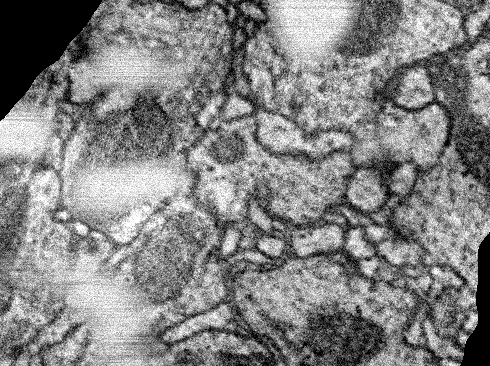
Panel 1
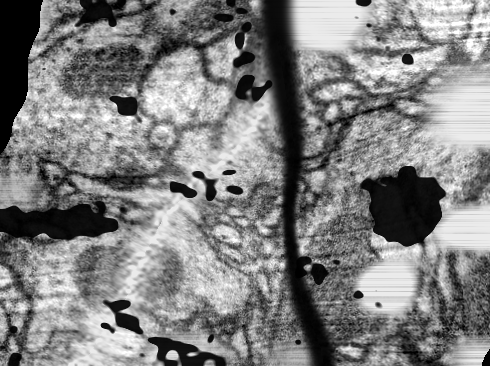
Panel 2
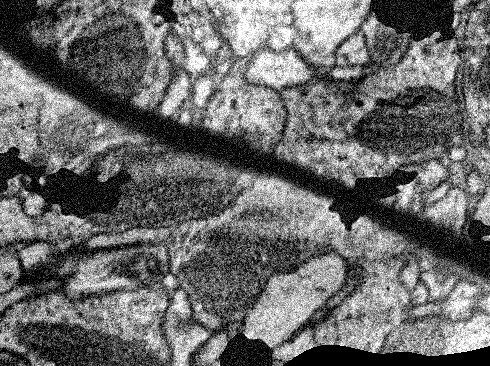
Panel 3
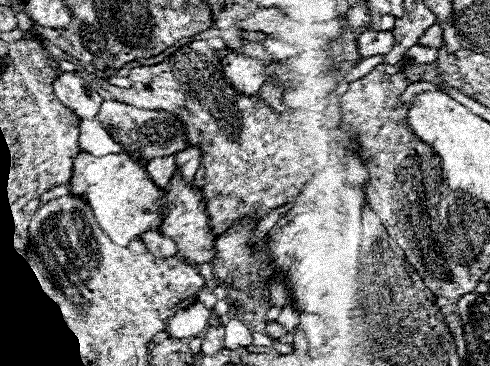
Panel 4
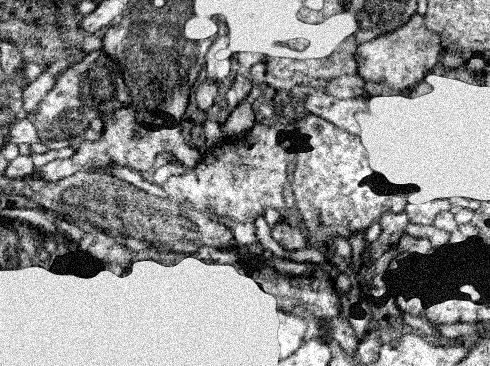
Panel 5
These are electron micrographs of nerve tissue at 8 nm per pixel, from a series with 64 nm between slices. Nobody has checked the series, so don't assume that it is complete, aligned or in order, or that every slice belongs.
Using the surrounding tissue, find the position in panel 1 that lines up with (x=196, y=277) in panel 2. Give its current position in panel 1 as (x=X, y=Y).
(x=282, y=306)

